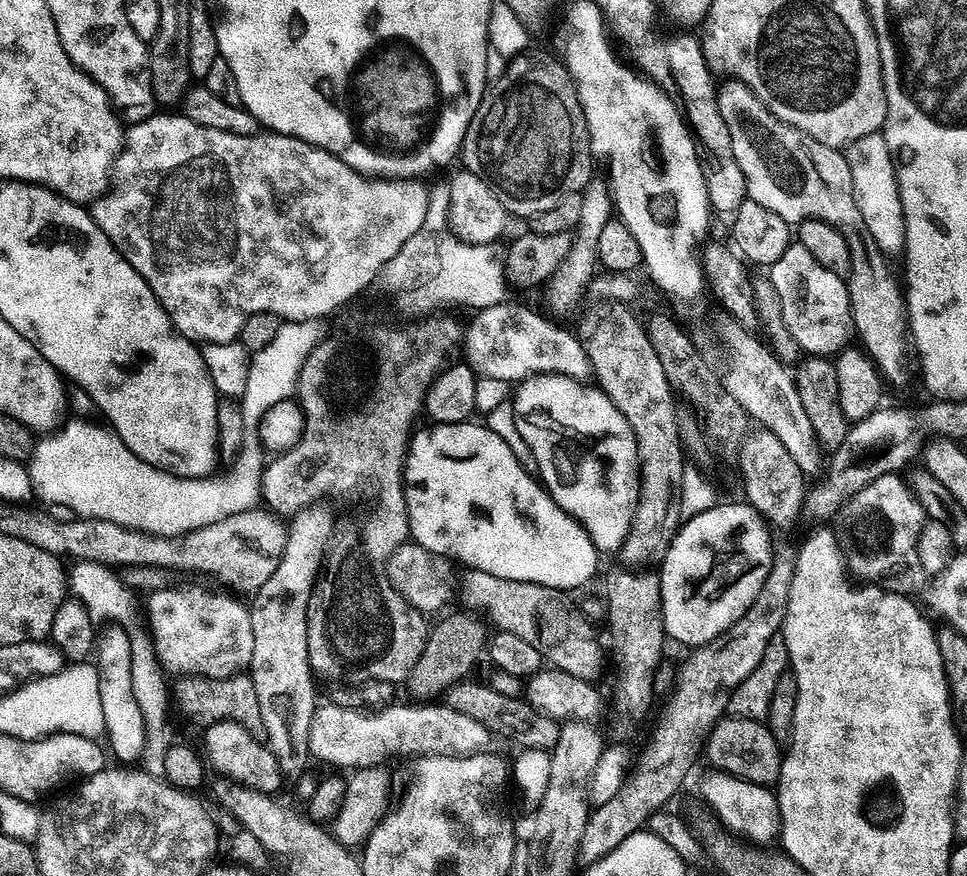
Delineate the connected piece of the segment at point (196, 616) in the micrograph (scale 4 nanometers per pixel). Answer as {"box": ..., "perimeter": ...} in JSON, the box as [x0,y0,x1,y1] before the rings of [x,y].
{"box":[147,584,254,678],"perimeter":[[[180,584],[177,588],[153,588],[147,593],[147,626],[165,669],[173,668],[180,676],[222,678],[243,673],[251,665],[254,634],[250,631],[248,608],[240,605],[235,595],[220,592]]]}

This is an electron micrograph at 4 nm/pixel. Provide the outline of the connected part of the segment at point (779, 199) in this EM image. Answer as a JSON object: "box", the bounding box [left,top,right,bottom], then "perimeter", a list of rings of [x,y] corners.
{"box":[716,79,913,388],"perimeter":[[[725,79],[725,84],[719,85],[716,94],[716,105],[718,106],[718,114],[722,114],[722,122],[726,122],[726,130],[730,136],[730,150],[734,150],[734,158],[738,162],[738,170],[742,170],[742,178],[746,178],[746,190],[748,191],[747,199],[758,202],[758,206],[766,206],[766,210],[774,210],[774,214],[778,214],[778,218],[782,218],[789,226],[795,226],[802,220],[821,220],[830,226],[834,226],[834,230],[838,230],[838,234],[842,234],[842,238],[846,238],[846,246],[850,246],[850,274],[846,278],[848,286],[848,297],[850,298],[850,310],[852,311],[852,327],[855,335],[860,336],[859,343],[862,345],[868,357],[874,361],[880,370],[881,376],[889,385],[892,384],[896,388],[904,388],[908,384],[908,379],[912,376],[912,356],[913,349],[910,347],[910,329],[908,327],[908,306],[906,303],[905,293],[902,291],[902,284],[892,277],[892,272],[888,269],[885,253],[880,251],[880,247],[874,242],[874,238],[870,238],[870,230],[866,230],[866,222],[862,222],[862,213],[858,211],[858,202],[854,198],[854,178],[850,178],[850,166],[848,165],[847,155],[841,149],[831,148],[822,142],[818,142],[810,134],[806,134],[802,130],[798,130],[794,126],[790,126],[786,122],[782,122],[774,115],[771,110],[756,95],[746,87],[741,80]]]}

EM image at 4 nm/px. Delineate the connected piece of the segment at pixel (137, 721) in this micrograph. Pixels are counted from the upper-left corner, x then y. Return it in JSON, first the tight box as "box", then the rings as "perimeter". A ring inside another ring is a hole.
{"box":[98,626,146,766],"perimeter":[[[110,626],[106,636],[102,638],[98,654],[102,660],[98,662],[100,674],[100,693],[102,694],[102,718],[104,719],[104,736],[109,753],[117,756],[119,763],[128,766],[131,760],[139,761],[146,746],[146,724],[143,722],[142,711],[135,701],[132,678],[132,640],[129,633],[120,626]]]}

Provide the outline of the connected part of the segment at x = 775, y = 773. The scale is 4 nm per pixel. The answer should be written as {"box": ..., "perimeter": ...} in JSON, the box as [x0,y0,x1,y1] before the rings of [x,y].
{"box":[704,716,782,786],"perimeter":[[[733,716],[721,717],[714,723],[705,739],[704,754],[707,754],[713,769],[740,777],[744,781],[770,786],[780,777],[782,746],[763,721]]]}

